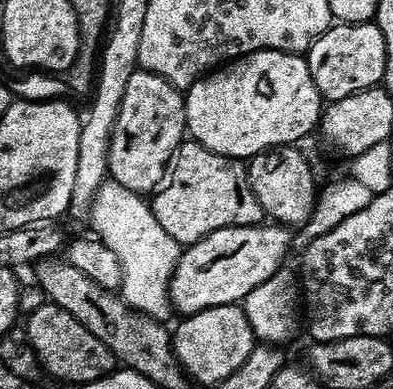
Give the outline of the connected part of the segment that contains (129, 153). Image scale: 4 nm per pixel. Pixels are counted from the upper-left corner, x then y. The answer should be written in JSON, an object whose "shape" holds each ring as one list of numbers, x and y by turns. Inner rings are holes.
{"shape":[[138,68,131,79,127,79,127,91,123,91,123,103,111,131,109,177,132,193,152,194,165,184,177,148,186,137,182,90,159,75]]}

